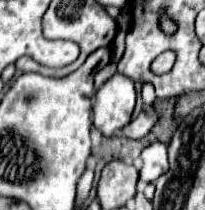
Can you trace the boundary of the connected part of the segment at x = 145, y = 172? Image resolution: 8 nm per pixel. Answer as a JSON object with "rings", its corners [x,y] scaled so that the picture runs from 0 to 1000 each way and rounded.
{"rings":[[[751,676],[693,724],[693,800],[683,800],[683,867],[746,871],[824,805],[810,686]]]}

